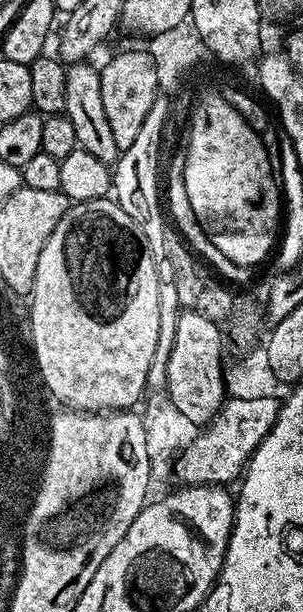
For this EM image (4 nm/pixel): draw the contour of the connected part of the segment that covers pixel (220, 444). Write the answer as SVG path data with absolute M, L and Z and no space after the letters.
M277 396L267 398L255 398L251 401L229 398L213 419L203 429L197 430L193 439L175 456L174 475L180 478L184 485L195 485L198 483L214 483L217 485L232 485L241 478L242 468L252 458L256 447L274 429L274 421L278 421L281 400Z

